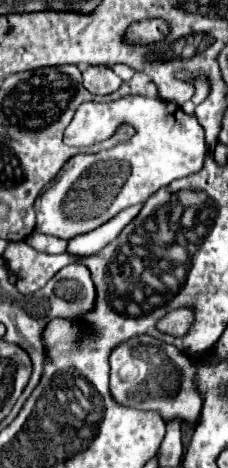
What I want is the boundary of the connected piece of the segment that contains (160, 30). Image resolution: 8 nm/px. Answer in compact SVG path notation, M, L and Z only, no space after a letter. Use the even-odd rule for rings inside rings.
M148 18L140 22L132 22L128 32L124 34L124 42L128 44L150 44L156 40L164 40L168 36L168 22L160 18Z

